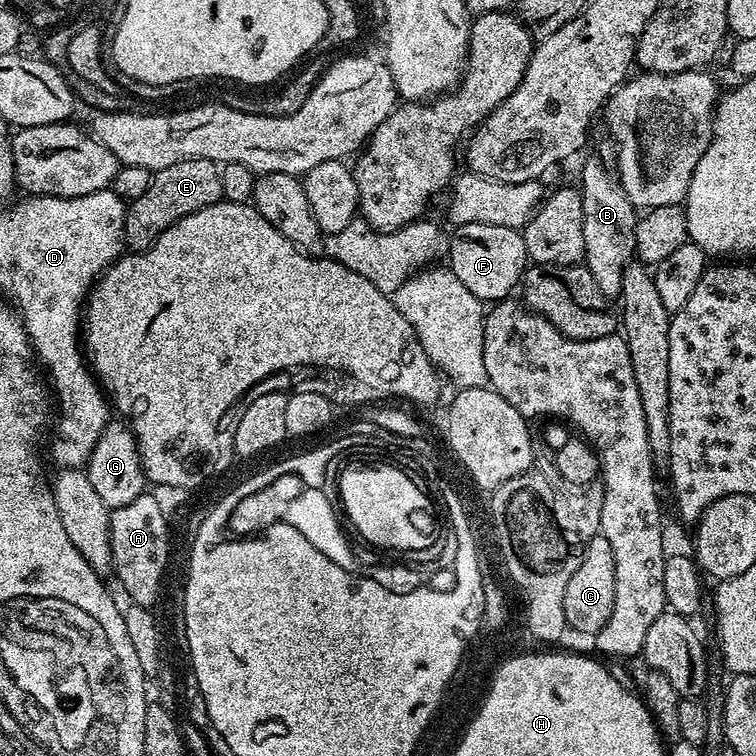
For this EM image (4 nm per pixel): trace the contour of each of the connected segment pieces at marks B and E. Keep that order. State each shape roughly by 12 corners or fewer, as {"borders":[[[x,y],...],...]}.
{"borders":[[[585,162],[583,263],[619,297],[636,255],[638,209],[619,176]],[[174,162],[124,210],[145,252],[174,222],[224,200],[221,165]]]}

